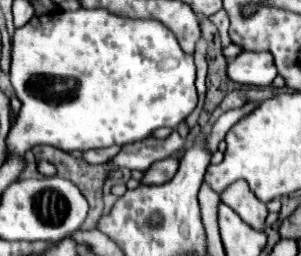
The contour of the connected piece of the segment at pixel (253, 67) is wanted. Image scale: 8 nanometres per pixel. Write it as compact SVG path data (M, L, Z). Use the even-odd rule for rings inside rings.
M240 52L228 62L226 74L242 86L270 86L278 72L268 52Z

